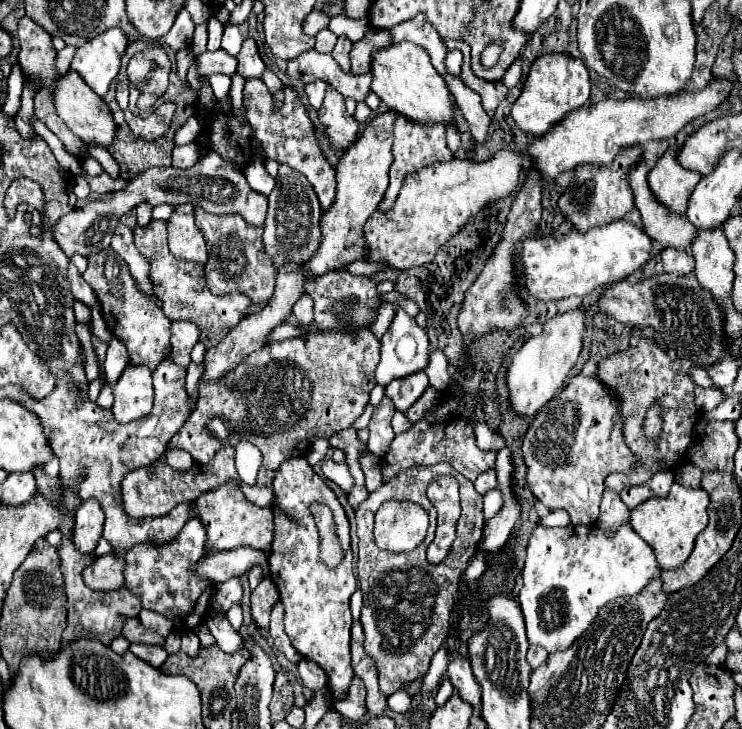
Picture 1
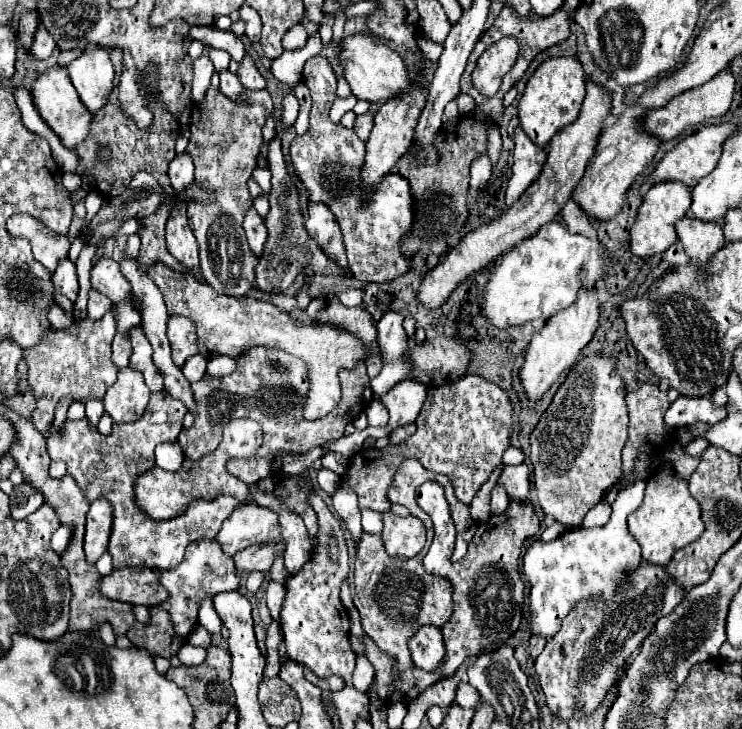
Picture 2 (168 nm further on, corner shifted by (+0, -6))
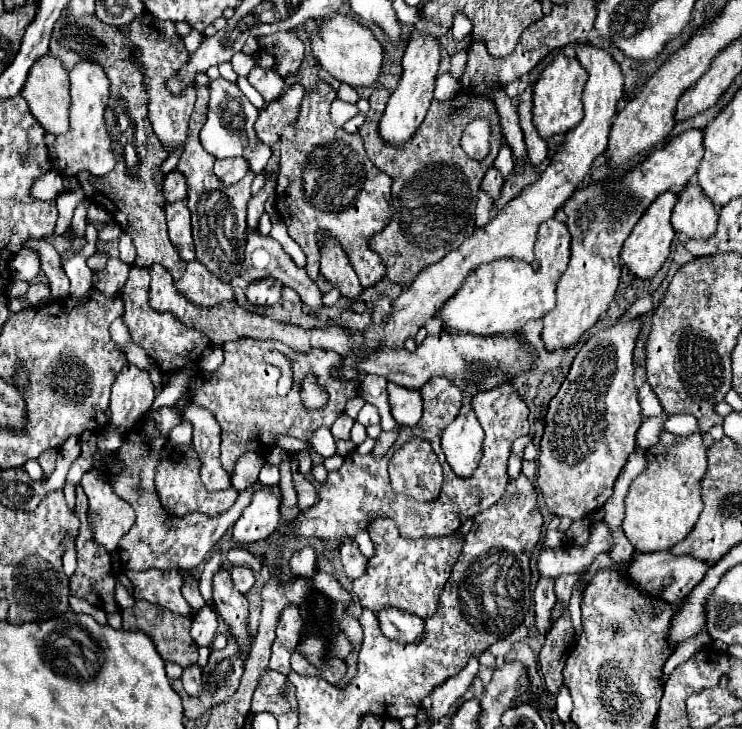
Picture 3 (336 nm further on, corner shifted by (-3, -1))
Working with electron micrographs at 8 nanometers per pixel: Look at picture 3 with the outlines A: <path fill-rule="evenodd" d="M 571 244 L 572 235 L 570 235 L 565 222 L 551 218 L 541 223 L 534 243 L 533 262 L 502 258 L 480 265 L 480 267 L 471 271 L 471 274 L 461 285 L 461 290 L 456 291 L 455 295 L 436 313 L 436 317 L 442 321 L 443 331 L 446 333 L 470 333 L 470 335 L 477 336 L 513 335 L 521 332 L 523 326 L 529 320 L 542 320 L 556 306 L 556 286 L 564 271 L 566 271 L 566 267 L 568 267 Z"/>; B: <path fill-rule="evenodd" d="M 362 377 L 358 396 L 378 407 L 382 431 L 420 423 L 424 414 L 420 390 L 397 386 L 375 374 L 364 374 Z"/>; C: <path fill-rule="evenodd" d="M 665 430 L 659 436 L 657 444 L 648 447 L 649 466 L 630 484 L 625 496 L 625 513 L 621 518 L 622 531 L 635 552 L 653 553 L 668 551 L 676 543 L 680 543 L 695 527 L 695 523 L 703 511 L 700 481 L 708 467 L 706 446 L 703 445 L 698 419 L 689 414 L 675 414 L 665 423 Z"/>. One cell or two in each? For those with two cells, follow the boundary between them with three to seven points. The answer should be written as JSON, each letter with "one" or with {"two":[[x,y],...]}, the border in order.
{"A":"one","B":{"two":[[388,382],[385,386],[387,401],[390,414],[394,418],[396,425]]},"C":{"two":[[666,432],[680,435],[690,435],[693,432],[699,432]]}}

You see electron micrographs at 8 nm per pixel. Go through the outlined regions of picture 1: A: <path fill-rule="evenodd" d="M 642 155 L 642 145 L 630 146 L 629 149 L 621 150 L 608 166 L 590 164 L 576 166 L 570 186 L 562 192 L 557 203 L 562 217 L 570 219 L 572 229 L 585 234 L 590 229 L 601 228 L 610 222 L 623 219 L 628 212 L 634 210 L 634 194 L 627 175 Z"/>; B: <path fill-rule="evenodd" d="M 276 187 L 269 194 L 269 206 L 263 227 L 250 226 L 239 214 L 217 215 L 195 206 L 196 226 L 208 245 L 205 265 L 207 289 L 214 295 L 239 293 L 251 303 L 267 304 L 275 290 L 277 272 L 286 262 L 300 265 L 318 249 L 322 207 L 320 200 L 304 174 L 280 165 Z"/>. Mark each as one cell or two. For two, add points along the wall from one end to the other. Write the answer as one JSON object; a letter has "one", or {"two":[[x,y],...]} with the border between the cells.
{"A":"one","B":{"two":[[263,227],[262,241],[265,251],[279,268]]}}

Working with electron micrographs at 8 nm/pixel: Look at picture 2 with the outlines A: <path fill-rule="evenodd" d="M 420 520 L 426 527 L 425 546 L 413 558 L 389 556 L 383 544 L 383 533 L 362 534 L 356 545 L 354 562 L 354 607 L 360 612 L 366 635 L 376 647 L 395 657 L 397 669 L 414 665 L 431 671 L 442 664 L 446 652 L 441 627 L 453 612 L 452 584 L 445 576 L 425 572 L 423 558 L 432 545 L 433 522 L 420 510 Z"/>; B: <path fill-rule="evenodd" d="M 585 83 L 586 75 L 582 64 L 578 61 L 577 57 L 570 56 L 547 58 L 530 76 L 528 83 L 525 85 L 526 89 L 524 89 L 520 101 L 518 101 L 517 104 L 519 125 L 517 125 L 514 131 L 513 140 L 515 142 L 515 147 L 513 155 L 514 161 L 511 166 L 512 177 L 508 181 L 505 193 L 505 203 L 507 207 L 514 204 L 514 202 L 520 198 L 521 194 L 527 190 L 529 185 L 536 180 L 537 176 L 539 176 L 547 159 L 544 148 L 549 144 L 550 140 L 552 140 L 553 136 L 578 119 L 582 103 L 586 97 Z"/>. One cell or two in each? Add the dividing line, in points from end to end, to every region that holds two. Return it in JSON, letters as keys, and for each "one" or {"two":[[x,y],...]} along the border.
{"A":{"two":[[440,628],[425,623],[410,635],[406,641],[406,646],[410,658],[415,664]]},"B":{"two":[[520,124],[521,129],[543,148]]}}

